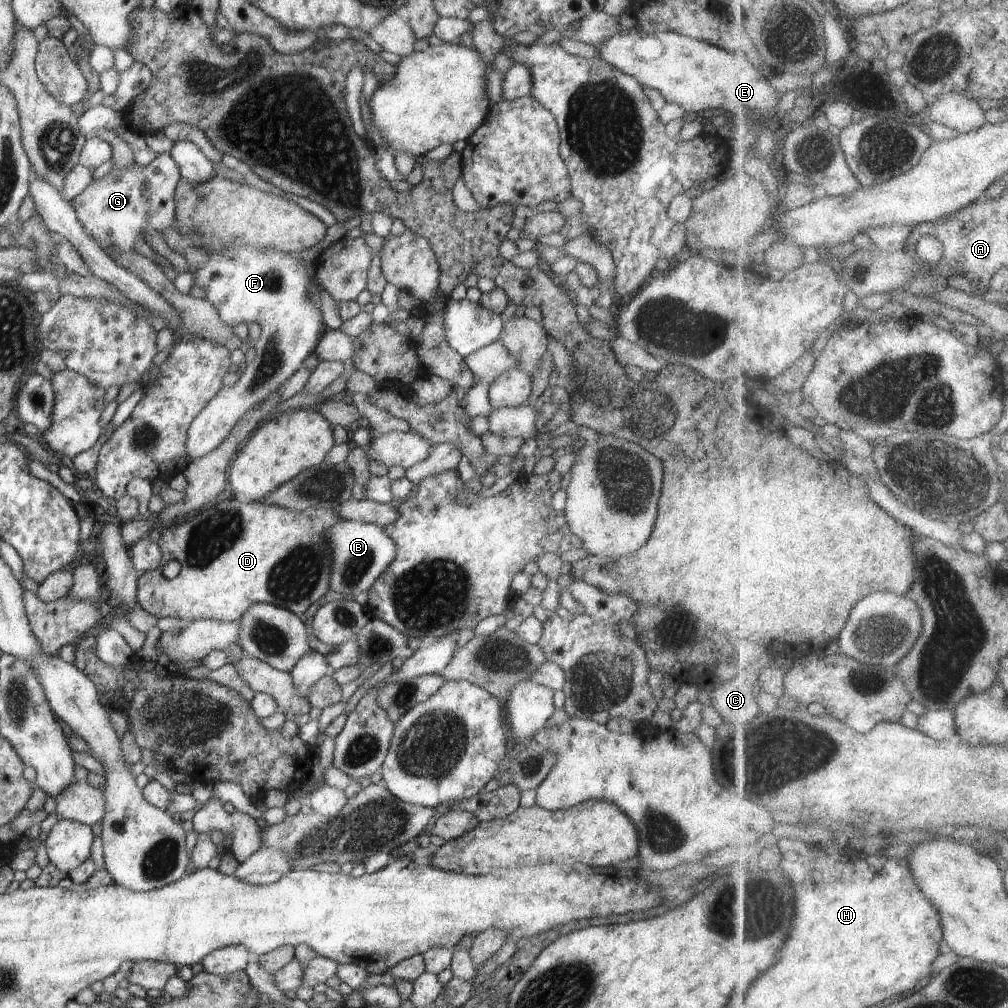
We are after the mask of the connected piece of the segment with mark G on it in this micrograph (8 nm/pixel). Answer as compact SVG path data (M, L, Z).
M164 152L147 165L135 162L126 169L112 169L101 178L92 178L92 182L71 203L80 226L106 254L112 256L114 248L118 248L118 252L138 252L135 245L139 240L146 242L146 236L152 231L162 235L174 224L176 186L180 179L178 165L169 152Z

